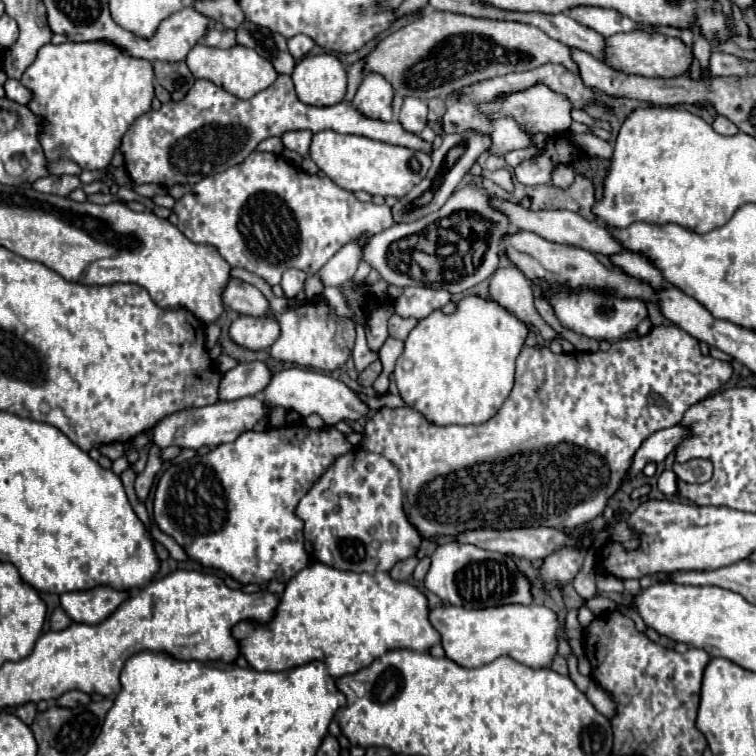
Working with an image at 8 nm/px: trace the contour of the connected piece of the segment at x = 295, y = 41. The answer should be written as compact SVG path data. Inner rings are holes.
M295 35L287 43L289 43L289 53L295 59L303 59L315 47L315 41L311 37L307 37L307 35Z

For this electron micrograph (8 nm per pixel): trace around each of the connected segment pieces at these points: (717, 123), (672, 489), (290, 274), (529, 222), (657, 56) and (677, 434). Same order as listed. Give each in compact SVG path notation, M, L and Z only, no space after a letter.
M719 115L719 117L713 121L713 129L715 129L717 133L721 133L721 135L737 135L737 133L739 133L739 129L737 129L727 117L723 117L723 115Z
M665 469L657 481L657 487L665 493L665 495L675 495L677 493L677 475L671 469Z
M287 269L283 273L283 279L281 279L281 289L285 293L287 299L293 299L301 293L303 289L303 281L305 281L305 273L299 271L299 269Z
M495 197L493 199L493 205L497 209L501 209L509 221L511 221L511 227L513 229L523 229L523 231L531 231L531 233L537 233L549 241L555 241L555 243L563 243L563 245L573 245L573 247L579 247L579 249L585 249L585 251L591 251L591 253L601 253L605 257L609 255L615 255L615 253L623 253L627 251L623 247L623 243L619 243L619 239L615 239L611 235L611 231L603 225L603 223L597 223L597 221L585 221L581 215L577 213L571 213L571 211L529 211L529 209L523 209L521 205L515 205L515 203L509 203L501 197Z
M631 31L607 37L607 65L613 69L623 69L629 75L643 75L643 77L681 77L687 73L691 63L695 61L691 45L685 45L677 37L667 37L659 33L645 33L645 31Z
M673 425L669 429L657 431L651 437L647 437L643 441L643 445L639 447L639 451L635 453L635 459L631 463L631 471L627 471L627 475L623 477L623 481L631 481L637 473L643 471L643 467L647 463L661 463L665 461L665 457L675 451L675 447L683 441L685 437L685 429L679 425Z

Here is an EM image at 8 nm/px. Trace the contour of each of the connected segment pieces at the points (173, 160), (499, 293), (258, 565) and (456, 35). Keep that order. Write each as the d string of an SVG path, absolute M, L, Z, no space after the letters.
M279 75L271 87L259 91L251 99L239 99L207 79L197 79L185 99L165 103L159 111L149 111L135 119L123 137L121 151L133 183L157 183L169 189L177 183L199 183L203 179L203 163L205 177L221 173L241 163L263 139L299 129L309 129L313 133L333 129L337 133L363 135L417 151L431 151L429 143L407 133L399 121L385 123L367 119L345 101L333 107L311 107L301 103L295 95L291 75Z
M499 267L493 277L489 279L489 299L499 303L503 309L511 311L517 319L521 319L527 325L533 325L539 329L539 333L543 335L543 339L547 341L559 341L565 353L573 353L575 347L561 337L551 325L547 325L543 321L543 317L537 313L535 309L535 295L533 289L527 281L527 277L515 267Z
M303 421L301 425L285 425L269 431L245 431L233 443L187 459L179 463L179 467L171 465L163 473L155 489L155 523L163 533L173 537L191 559L205 567L221 569L239 583L261 585L271 579L287 583L309 563L303 545L303 521L295 515L297 503L339 455L353 449L347 437L335 427L309 429Z
M435 9L381 39L377 47L363 57L363 61L363 73L379 73L391 83L395 93L401 93L403 97L419 97L423 101L447 97L451 91L481 79L527 71L548 63L561 64L579 73L570 48L533 25L477 19Z

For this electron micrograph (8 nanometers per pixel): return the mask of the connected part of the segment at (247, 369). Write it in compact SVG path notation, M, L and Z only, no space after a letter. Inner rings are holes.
M261 361L239 363L231 371L223 373L219 381L219 401L235 401L249 395L257 395L269 383L271 371Z

